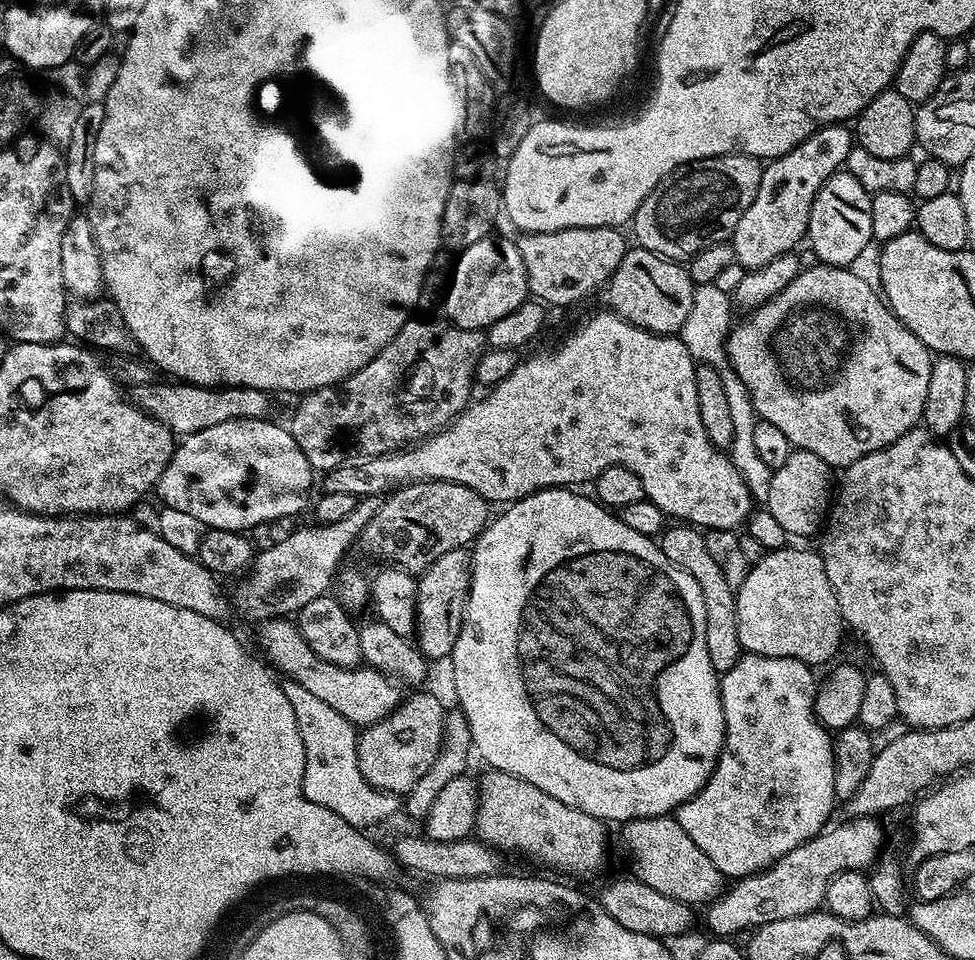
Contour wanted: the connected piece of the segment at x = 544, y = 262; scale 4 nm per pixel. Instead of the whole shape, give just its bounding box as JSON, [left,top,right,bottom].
[516,226,630,308]

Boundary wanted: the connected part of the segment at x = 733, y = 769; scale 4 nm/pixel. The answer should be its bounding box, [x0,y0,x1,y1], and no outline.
[674,654,838,878]

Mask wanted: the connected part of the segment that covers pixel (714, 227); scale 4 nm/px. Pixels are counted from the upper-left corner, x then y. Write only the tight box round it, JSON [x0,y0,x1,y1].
[630,154,762,262]

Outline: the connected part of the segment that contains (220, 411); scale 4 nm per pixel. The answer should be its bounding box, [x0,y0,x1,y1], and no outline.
[130,382,273,438]

